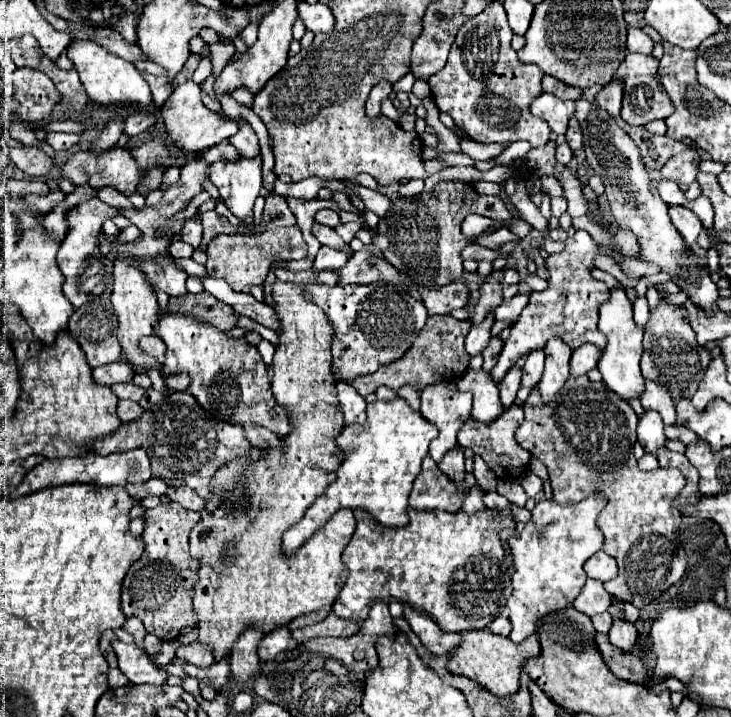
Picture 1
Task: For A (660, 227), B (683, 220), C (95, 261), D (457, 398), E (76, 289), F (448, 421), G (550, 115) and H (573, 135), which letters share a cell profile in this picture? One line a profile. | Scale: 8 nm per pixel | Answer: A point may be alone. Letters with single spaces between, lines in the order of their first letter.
A
B
C E
D F
G
H

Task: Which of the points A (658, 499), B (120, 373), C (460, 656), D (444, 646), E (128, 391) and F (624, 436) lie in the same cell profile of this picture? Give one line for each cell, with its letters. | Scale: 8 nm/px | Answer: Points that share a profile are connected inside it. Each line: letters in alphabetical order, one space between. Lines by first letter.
A F
B
C
D
E

